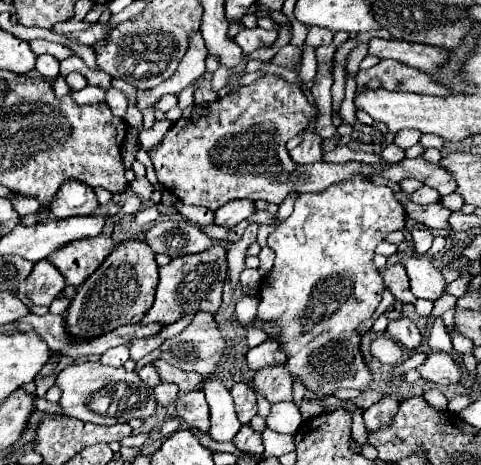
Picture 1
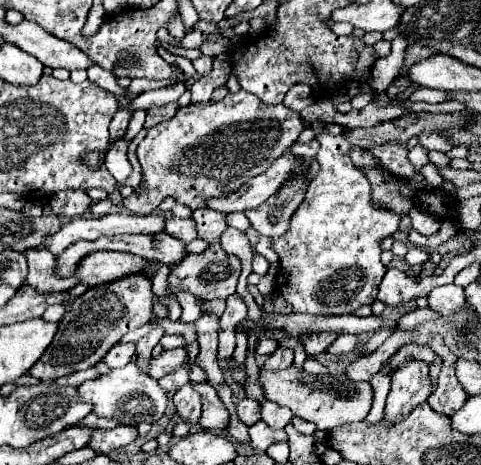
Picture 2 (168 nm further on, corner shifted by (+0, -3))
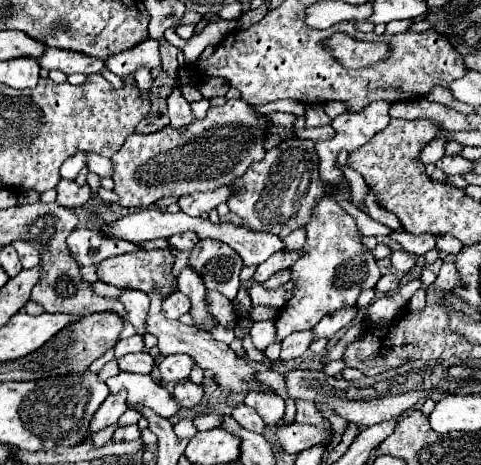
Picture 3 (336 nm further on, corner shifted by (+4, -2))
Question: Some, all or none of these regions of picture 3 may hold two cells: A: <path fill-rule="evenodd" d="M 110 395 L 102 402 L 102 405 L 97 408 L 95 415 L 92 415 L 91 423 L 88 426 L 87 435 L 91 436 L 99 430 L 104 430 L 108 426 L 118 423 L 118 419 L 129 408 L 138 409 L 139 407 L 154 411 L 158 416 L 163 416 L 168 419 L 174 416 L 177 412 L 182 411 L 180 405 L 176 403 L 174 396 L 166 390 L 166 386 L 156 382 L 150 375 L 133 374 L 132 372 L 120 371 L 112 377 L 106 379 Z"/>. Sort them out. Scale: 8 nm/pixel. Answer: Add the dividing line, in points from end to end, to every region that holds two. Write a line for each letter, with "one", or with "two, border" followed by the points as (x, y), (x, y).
A: two, border (111, 393), (122, 389), (126, 393), (125, 404), (128, 408)

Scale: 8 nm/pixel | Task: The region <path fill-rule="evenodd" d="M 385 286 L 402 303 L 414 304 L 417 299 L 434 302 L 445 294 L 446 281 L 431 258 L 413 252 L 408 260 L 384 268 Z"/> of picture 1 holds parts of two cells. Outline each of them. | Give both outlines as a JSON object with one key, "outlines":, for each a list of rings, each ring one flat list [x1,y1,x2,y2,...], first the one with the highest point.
{"outlines":[[[413,252,403,265,415,298,434,302,445,294,447,283,442,273,431,262,431,258]],[[396,263,389,268,384,268,382,277,385,286,402,303,414,304,417,298,411,292,408,275,402,263]]]}

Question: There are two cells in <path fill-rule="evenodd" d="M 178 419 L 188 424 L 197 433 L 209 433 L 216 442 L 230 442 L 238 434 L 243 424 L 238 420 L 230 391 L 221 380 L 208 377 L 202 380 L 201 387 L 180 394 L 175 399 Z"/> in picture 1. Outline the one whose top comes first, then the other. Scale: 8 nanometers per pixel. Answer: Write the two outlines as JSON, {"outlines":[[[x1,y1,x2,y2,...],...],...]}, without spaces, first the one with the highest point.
{"outlines":[[[211,377,202,380,201,388,210,406,209,436,216,442,230,442,243,424,237,418,229,389,221,380]],[[199,387,187,393,180,394,175,399,178,419,188,424,197,433,209,433,210,406,206,402,204,389]]]}

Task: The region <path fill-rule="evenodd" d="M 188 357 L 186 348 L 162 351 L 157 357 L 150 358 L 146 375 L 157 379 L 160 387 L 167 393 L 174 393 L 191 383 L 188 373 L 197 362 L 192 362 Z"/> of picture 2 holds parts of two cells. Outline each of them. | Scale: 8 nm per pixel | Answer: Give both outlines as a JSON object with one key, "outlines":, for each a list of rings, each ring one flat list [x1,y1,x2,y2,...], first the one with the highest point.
{"outlines":[[[186,348,162,351,162,354,157,357,150,358,146,375,159,380,165,373,169,373,169,370,173,370,178,365,182,365,182,362,188,361,188,357]],[[191,360,182,362,182,365,178,365,175,369,169,370,169,373,165,373,162,378,158,380,160,387,167,391,167,393,174,393,177,389,180,389,184,385,191,383,190,369,197,365,197,362,192,362]]]}

